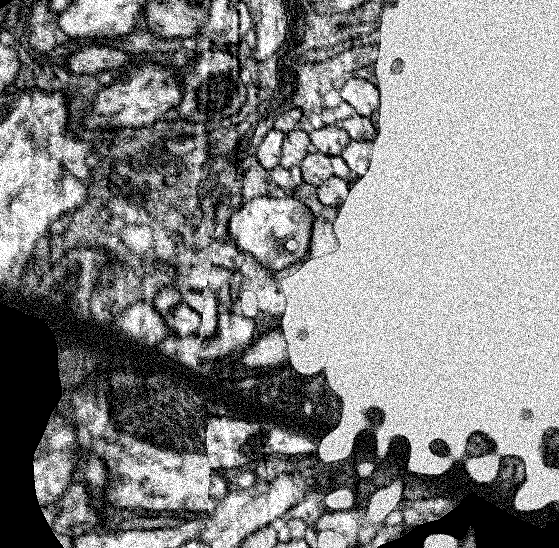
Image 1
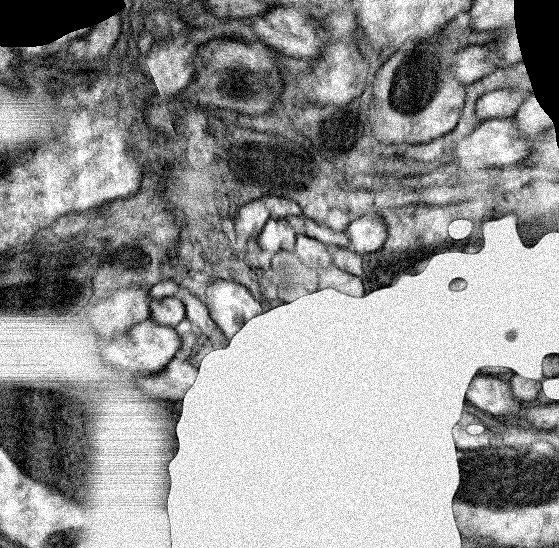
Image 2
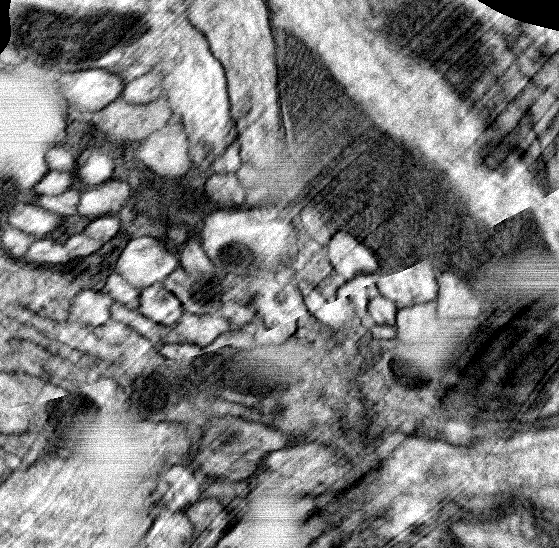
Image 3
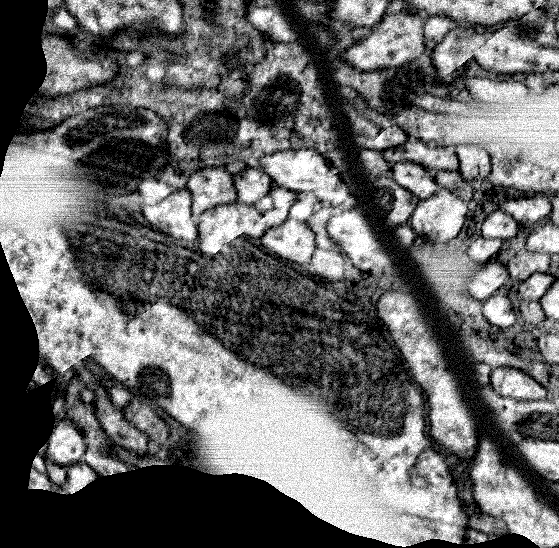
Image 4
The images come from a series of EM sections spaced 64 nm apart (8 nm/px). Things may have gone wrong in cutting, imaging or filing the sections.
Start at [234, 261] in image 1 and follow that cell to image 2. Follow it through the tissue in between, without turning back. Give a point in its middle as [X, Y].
[199, 313]

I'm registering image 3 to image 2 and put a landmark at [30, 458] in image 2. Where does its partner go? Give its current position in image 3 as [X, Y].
[527, 232]

